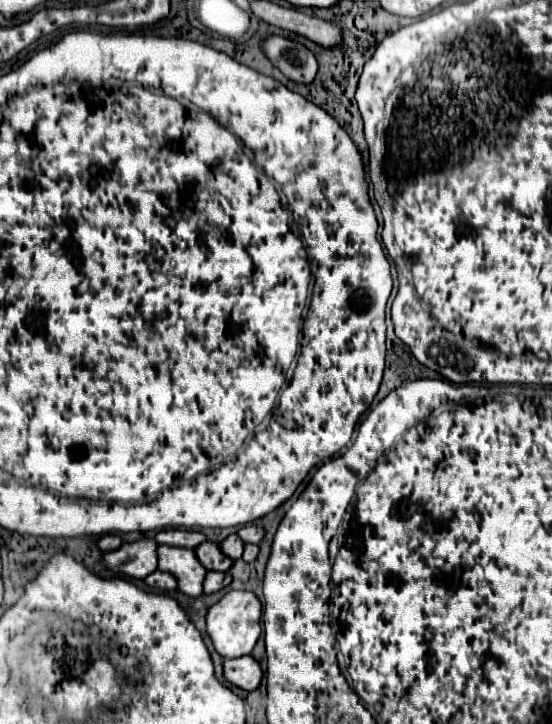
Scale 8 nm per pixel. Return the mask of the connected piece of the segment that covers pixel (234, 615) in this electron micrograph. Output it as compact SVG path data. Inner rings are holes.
M228 591L216 605L212 605L208 609L208 615L206 615L208 635L210 635L216 651L224 659L252 653L252 649L262 633L260 617L262 617L262 603L252 591Z

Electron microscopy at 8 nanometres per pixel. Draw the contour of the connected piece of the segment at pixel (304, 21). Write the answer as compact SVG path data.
M252 1L252 13L268 25L306 37L324 49L332 49L342 43L342 29L338 23L306 15L298 9L282 7L272 1Z

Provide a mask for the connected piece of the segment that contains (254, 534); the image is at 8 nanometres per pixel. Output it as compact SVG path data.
M246 525L246 527L242 527L240 531L238 531L238 535L246 541L246 543L260 543L262 541L262 537L264 537L264 529L262 527L258 527L258 525Z

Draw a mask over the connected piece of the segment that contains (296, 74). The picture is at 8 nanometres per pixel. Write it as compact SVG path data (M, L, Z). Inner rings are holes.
M268 37L262 43L264 53L268 55L270 61L290 79L296 83L312 83L318 71L316 57L312 55L310 49L306 49L300 43L292 43L284 37Z

